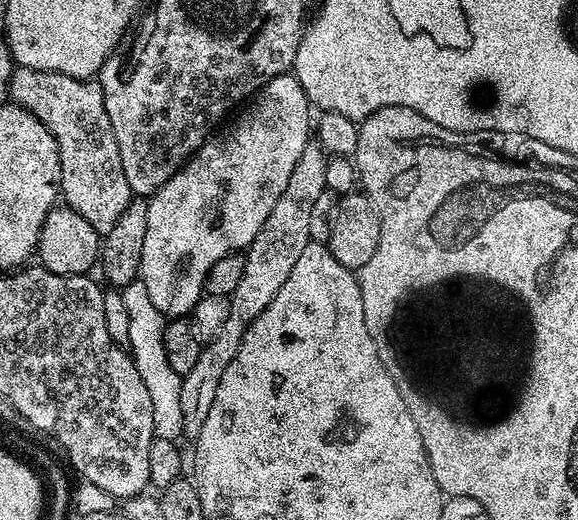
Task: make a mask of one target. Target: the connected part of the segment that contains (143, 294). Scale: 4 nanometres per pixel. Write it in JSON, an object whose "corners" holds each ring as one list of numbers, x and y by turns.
{"corners":[[140,281,129,283,121,288,124,305,128,308,128,350,130,358,136,365,136,373,140,373,144,386,148,388,148,398,152,400,152,425,155,436,159,439,172,439,175,441,183,438,184,417,180,414,180,385,182,376,168,365,168,353,164,353,164,329,167,316,152,305,152,297,148,297,148,289]]}

